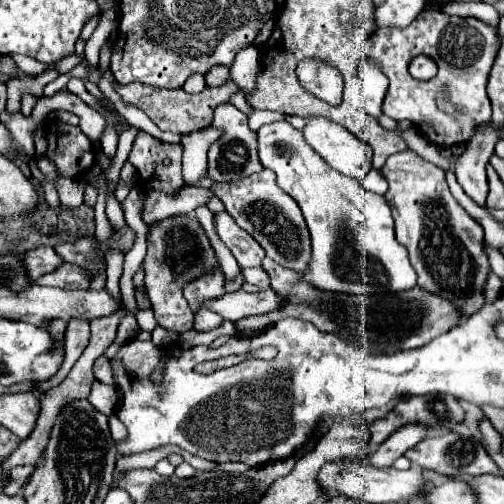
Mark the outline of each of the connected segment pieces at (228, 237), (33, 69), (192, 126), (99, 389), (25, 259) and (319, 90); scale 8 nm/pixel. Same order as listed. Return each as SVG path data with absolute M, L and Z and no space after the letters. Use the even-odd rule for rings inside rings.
M228 212L214 214L214 228L240 266L260 266L262 258L266 256L262 246L246 230L240 230Z
M12 56L14 58L14 62L16 62L16 66L20 68L20 72L24 72L24 74L30 74L30 76L38 76L38 74L42 74L42 72L46 72L52 64L42 64L42 62L38 62L38 60L34 60L34 58L28 58L28 56Z
M228 80L224 86L206 88L202 94L186 94L182 88L166 90L166 88L154 88L154 86L146 86L146 84L138 84L138 82L126 84L126 86L114 82L114 90L124 98L124 102L144 110L160 130L174 132L174 134L190 134L190 132L208 128L212 124L214 108L228 102L230 96L240 88L232 80Z
M94 382L92 394L90 394L88 402L98 412L110 416L110 414L114 414L116 406L118 406L118 390L116 390L116 386L108 386L108 384L102 384L102 382Z
M40 246L34 250L26 250L22 256L22 264L26 268L26 276L30 282L36 282L42 274L56 270L62 260L50 246Z
M306 59L298 63L296 74L304 90L312 92L326 104L340 104L342 102L342 76L330 66L318 59Z

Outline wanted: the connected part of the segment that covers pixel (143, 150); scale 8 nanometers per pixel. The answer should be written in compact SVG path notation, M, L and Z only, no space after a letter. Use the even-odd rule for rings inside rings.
M144 134L136 136L128 160L136 166L144 190L164 190L168 194L184 186L182 182L182 146L166 144L158 138ZM164 158L170 158L172 164L164 166Z

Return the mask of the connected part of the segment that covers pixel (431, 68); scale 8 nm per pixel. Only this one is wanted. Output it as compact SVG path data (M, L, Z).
M418 56L410 64L410 74L418 80L430 80L436 74L436 62L428 56Z

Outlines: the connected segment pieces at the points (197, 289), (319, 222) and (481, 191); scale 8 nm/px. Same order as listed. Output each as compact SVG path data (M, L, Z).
M220 272L206 274L184 288L184 298L192 306L192 312L198 312L206 300L220 298L220 294L224 294L224 274Z
M286 120L266 124L258 130L258 158L264 168L270 168L276 172L276 184L298 202L306 218L310 238L312 238L312 258L310 258L308 270L302 274L304 282L324 292L346 292L356 296L378 294L380 292L378 286L382 288L382 292L402 292L416 286L416 272L408 260L406 248L400 242L396 242L394 220L384 196L370 194L358 180L352 180L332 170L306 144L302 132L296 130Z
M490 124L478 128L478 132L468 140L464 154L456 164L456 178L464 192L478 204L486 206L488 196L488 180L486 180L486 164L494 154L494 146L500 140L500 130L494 130Z

